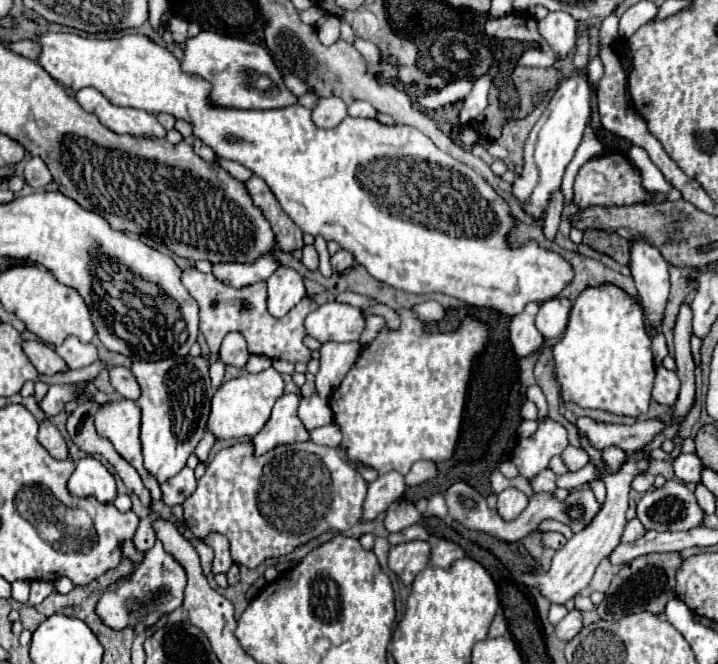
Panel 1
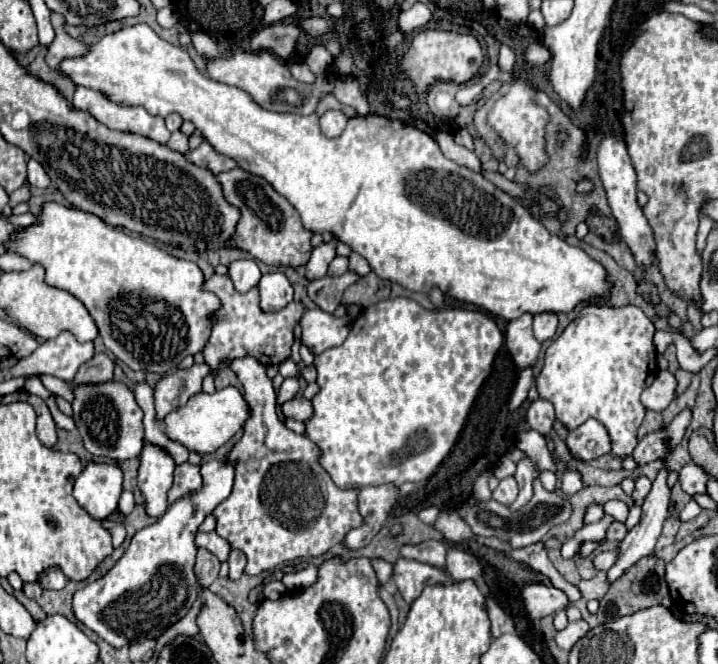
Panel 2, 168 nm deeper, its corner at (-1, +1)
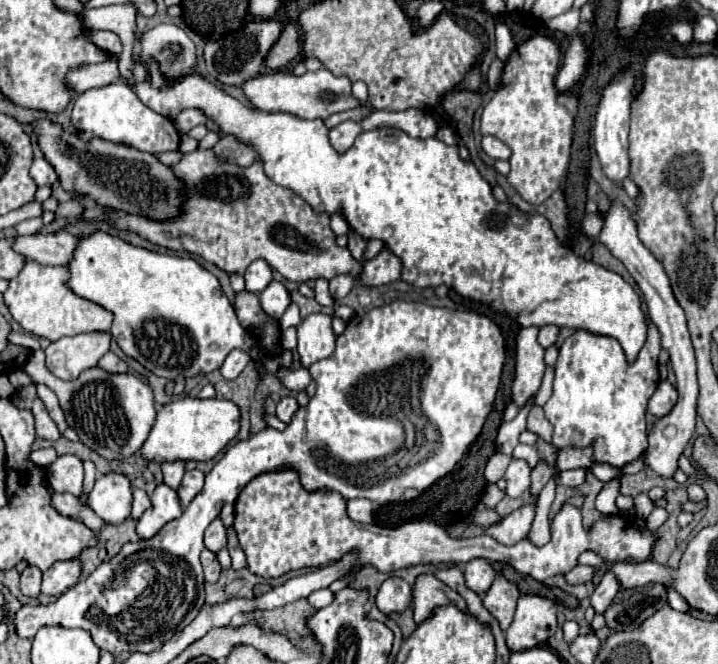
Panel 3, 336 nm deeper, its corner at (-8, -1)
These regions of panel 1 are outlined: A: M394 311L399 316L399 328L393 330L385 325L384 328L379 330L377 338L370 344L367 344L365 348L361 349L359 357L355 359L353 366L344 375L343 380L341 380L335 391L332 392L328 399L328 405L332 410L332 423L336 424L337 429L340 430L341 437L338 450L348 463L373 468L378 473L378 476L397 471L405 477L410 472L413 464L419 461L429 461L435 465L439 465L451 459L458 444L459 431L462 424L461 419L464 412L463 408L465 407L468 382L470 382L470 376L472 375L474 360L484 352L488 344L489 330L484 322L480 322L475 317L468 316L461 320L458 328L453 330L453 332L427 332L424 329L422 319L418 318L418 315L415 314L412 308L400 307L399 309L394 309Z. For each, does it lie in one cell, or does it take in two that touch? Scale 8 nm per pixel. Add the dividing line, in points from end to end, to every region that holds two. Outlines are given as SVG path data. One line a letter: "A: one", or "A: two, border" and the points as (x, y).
A: one

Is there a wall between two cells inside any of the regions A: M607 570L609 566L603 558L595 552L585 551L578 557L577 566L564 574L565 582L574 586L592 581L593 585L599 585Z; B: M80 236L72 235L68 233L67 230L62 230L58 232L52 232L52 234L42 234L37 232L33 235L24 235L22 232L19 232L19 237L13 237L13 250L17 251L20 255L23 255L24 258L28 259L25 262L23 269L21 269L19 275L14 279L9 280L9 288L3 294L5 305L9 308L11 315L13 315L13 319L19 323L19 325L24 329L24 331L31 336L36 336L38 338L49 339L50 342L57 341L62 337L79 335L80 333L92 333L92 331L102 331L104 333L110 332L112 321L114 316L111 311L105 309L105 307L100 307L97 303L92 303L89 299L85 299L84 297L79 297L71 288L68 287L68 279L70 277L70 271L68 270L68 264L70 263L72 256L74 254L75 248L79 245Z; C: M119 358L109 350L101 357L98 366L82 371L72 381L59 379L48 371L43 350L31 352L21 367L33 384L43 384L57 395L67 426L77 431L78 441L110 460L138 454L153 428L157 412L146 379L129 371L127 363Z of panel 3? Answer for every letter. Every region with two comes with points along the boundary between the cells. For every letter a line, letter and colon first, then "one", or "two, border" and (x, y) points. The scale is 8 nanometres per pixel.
A: two, border (578, 564), (588, 564), (593, 569), (592, 580)
B: two, border (28, 260), (30, 259), (40, 264), (67, 266)
C: two, border (97, 366), (101, 366), (108, 372), (123, 373), (128, 371)

